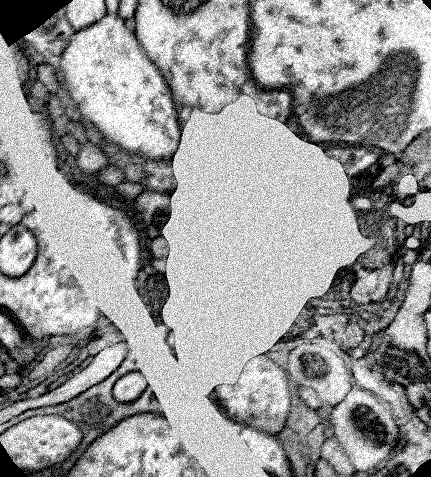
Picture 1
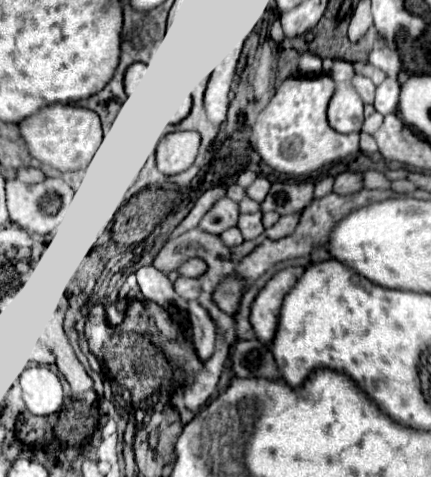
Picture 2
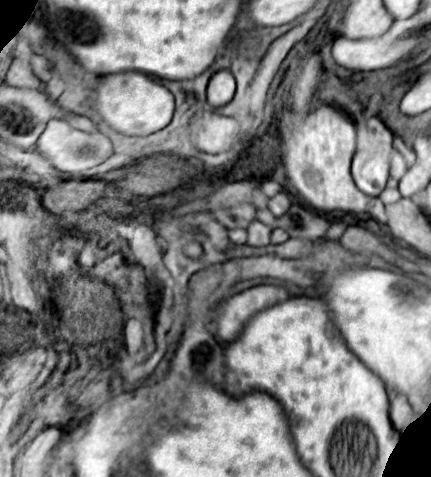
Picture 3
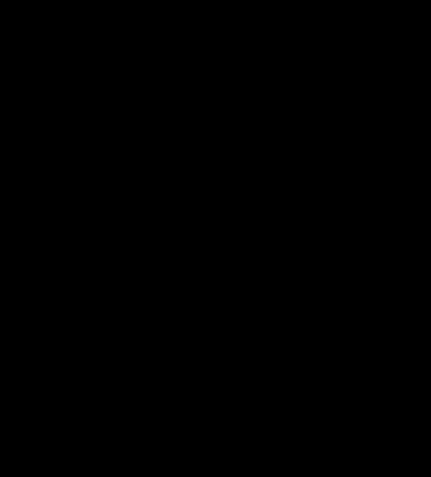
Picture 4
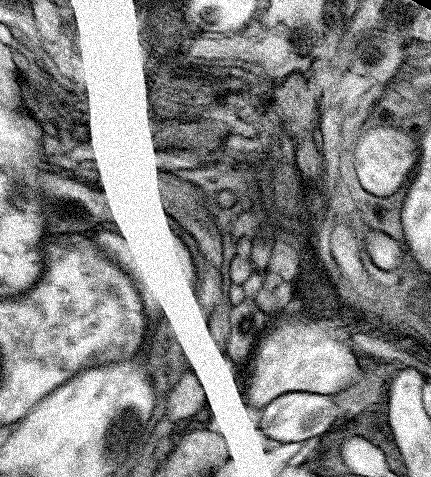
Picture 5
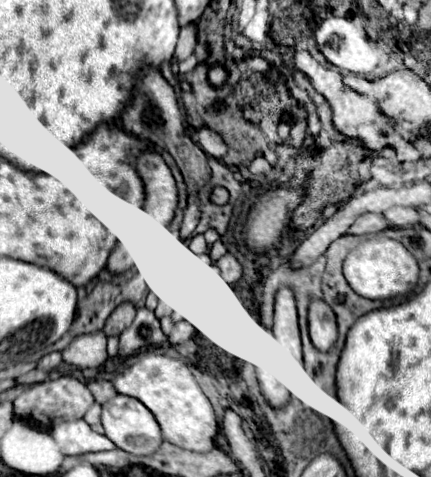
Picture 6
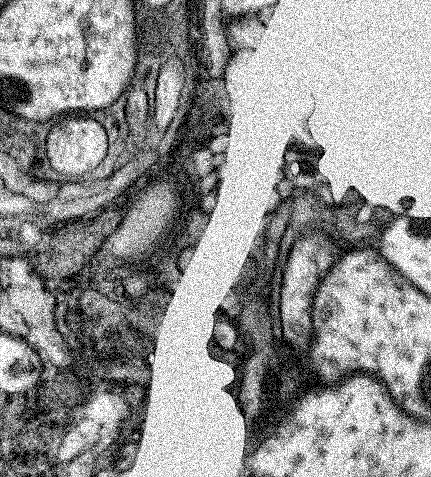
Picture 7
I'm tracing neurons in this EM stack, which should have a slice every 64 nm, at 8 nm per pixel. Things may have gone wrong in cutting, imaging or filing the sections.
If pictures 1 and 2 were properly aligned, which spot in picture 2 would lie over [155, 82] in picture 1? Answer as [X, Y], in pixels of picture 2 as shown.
[380, 275]

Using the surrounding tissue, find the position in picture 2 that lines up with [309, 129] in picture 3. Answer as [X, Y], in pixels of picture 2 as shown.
[279, 107]

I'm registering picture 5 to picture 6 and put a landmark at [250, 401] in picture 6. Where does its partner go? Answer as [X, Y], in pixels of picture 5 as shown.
[362, 318]

